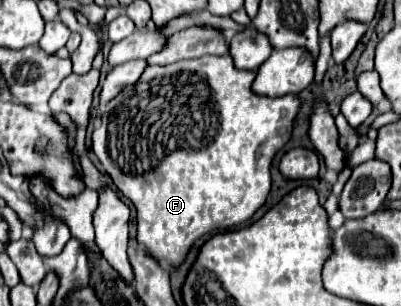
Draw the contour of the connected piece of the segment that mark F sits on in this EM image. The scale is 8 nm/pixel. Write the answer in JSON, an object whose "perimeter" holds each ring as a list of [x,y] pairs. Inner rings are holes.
{"perimeter":[[[206,55],[200,59],[188,59],[188,61],[178,61],[172,65],[164,65],[164,67],[146,67],[142,77],[138,79],[136,85],[126,87],[122,93],[118,93],[104,109],[102,115],[102,125],[98,131],[92,133],[92,151],[96,153],[96,157],[100,159],[104,173],[110,175],[114,187],[122,193],[122,197],[130,199],[132,205],[138,211],[138,233],[136,233],[136,241],[138,245],[144,245],[144,249],[148,251],[148,255],[152,255],[154,261],[164,263],[170,269],[178,269],[192,245],[200,239],[206,237],[210,233],[216,231],[228,231],[228,229],[236,229],[242,223],[246,223],[266,201],[268,191],[270,191],[270,163],[272,157],[284,147],[284,143],[290,139],[290,131],[292,131],[292,119],[298,113],[300,101],[294,95],[284,95],[284,97],[256,97],[256,93],[252,93],[250,85],[254,81],[254,71],[240,71],[234,69],[234,63],[228,55]]]}

